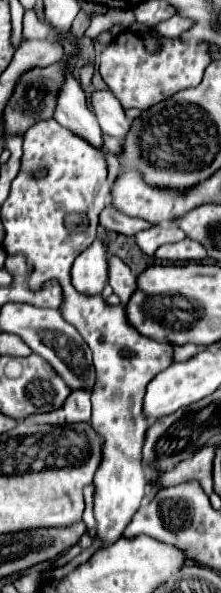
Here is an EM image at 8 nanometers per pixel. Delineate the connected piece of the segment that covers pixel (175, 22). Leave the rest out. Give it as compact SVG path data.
M170 17L170 19L166 19L166 21L160 21L158 25L154 25L152 29L156 31L156 33L160 33L160 37L180 37L180 33L184 33L186 29L190 29L190 25L192 25L192 21L188 21L188 19L182 19L182 17Z

